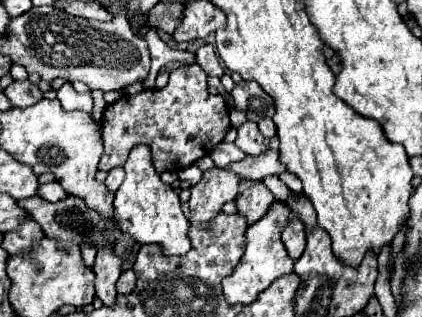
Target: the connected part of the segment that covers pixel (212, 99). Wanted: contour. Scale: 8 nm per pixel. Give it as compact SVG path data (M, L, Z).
M198 64L180 66L170 74L168 86L162 90L142 90L136 96L122 96L118 102L106 106L102 118L102 144L104 154L100 158L100 170L108 172L116 166L124 166L132 146L146 144L152 150L154 168L162 172L180 172L210 154L210 150L224 140L230 118L228 106L222 96L208 92L208 74Z

